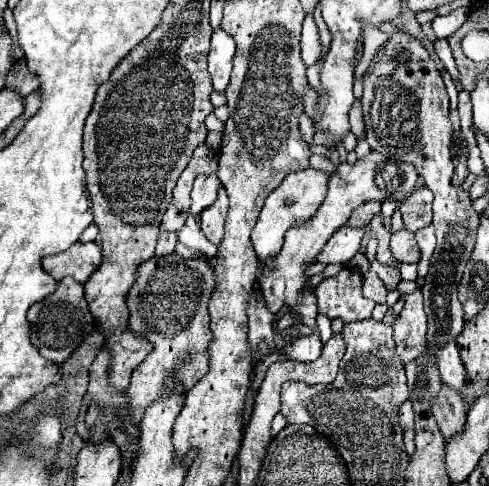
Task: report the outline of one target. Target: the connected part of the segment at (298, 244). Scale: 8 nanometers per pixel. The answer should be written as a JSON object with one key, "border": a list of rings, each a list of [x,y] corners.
{"border":[[[370,151],[366,157],[358,159],[354,165],[340,163],[336,173],[328,179],[328,195],[326,195],[324,203],[318,207],[316,215],[310,217],[308,221],[304,221],[302,225],[292,227],[286,233],[282,251],[278,253],[278,257],[274,257],[274,261],[268,261],[262,269],[260,289],[264,293],[264,299],[270,307],[270,311],[280,311],[280,307],[286,304],[299,317],[302,317],[304,325],[308,325],[314,331],[312,335],[297,338],[284,347],[284,353],[289,359],[314,361],[322,353],[322,341],[316,331],[318,315],[316,297],[313,293],[314,290],[308,289],[310,278],[305,275],[306,268],[314,263],[314,257],[318,255],[322,245],[330,239],[330,235],[336,229],[340,229],[348,221],[350,213],[358,205],[362,205],[366,201],[396,201],[396,203],[400,203],[416,189],[416,181],[418,181],[418,173],[416,173],[414,165],[410,165],[410,163],[398,165],[390,159],[382,161],[382,153]]]}

